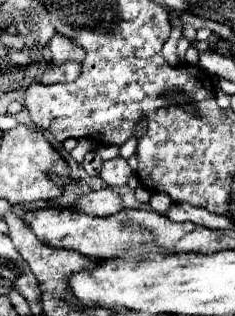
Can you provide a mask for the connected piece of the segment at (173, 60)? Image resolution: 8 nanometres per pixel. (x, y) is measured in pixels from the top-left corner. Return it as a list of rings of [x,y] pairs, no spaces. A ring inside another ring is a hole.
[[[172,27],[172,33],[170,33],[168,41],[166,41],[164,47],[162,47],[162,57],[164,57],[164,61],[166,61],[168,65],[178,65],[178,63],[180,63],[180,57],[178,57],[178,53],[176,53],[176,45],[178,45],[178,39],[180,39],[180,37],[182,37],[180,27]]]

